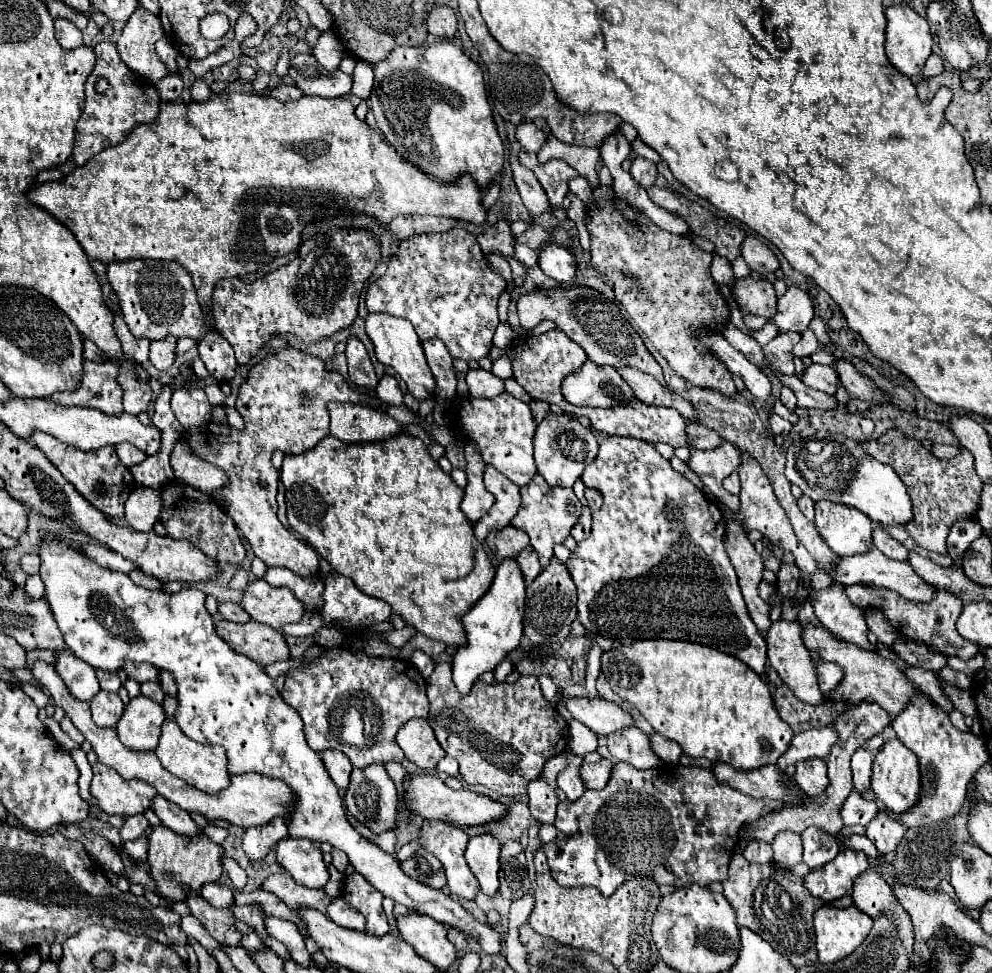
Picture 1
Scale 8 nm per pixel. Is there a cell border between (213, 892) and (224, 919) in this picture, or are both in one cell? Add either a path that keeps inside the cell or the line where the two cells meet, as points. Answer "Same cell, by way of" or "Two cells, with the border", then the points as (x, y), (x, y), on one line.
Two cells, with the border (200, 892), (201, 897), (203, 899), (206, 899), (206, 902), (209, 902), (213, 907), (218, 907), (219, 909), (232, 908)

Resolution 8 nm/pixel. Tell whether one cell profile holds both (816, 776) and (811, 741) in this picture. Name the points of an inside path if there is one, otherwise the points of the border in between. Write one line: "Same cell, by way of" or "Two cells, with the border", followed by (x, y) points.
Two cells, with the border (795, 765), (799, 761), (805, 759), (825, 758)

